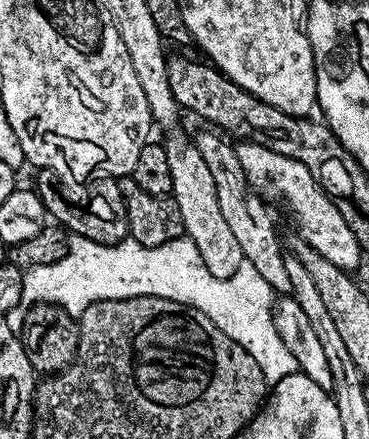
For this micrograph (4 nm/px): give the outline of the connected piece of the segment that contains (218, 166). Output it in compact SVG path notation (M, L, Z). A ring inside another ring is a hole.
M228 143L225 151L229 151L229 157L205 159L217 187L217 200L222 217L238 240L243 260L253 263L253 268L261 274L261 279L265 279L265 283L269 283L269 287L276 294L290 295L293 283L289 283L289 275L285 271L285 247L282 242L279 243L275 221L267 210L268 202L260 197L245 179L245 171L241 171L241 163L237 163L235 145Z

